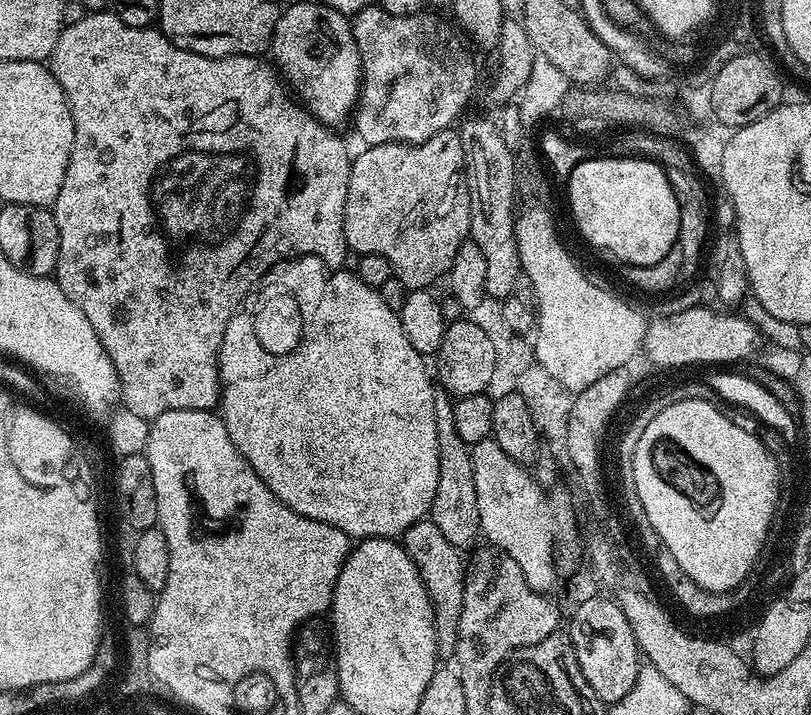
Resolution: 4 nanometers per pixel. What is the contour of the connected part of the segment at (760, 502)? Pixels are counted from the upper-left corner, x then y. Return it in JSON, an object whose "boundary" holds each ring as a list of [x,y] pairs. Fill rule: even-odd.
{"boundary":[[[684,400],[684,401],[672,401],[670,406],[666,406],[661,412],[652,419],[650,426],[646,426],[646,430],[642,430],[642,438],[638,438],[637,449],[634,450],[633,456],[633,482],[636,484],[636,490],[638,498],[641,500],[642,510],[645,511],[645,516],[650,520],[650,526],[654,526],[657,536],[663,537],[666,542],[666,550],[670,550],[674,554],[675,560],[680,560],[680,565],[683,568],[688,568],[694,582],[700,583],[704,587],[704,590],[718,590],[719,588],[728,588],[728,584],[736,584],[736,580],[740,580],[740,576],[744,576],[744,568],[748,568],[748,564],[752,564],[752,556],[756,556],[756,548],[760,548],[760,536],[764,536],[764,528],[768,528],[768,516],[772,516],[772,500],[777,500],[782,494],[782,488],[780,488],[780,468],[776,465],[777,457],[773,453],[768,451],[766,446],[762,446],[761,437],[755,432],[747,432],[740,424],[735,424],[730,417],[724,412],[719,412],[715,408],[715,403],[712,400]]]}

